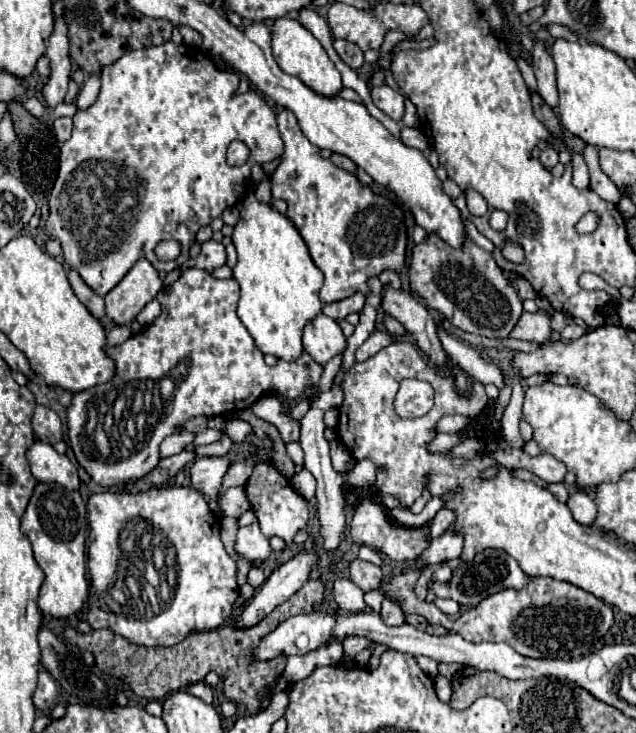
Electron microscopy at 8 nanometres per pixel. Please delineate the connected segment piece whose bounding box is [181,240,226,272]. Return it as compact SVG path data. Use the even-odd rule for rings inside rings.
M208 240L202 244L202 252L200 256L195 259L190 259L191 265L181 265L182 271L188 269L188 267L194 266L202 268L202 270L208 270L212 272L214 268L218 266L224 266L226 264L226 250L224 250L224 244L222 242L216 242L216 240Z

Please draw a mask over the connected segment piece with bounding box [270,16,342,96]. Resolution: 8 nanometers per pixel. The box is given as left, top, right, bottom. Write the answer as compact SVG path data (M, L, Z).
M290 16L276 18L270 28L272 28L272 52L274 52L274 58L276 58L278 66L286 74L298 76L306 86L310 86L312 90L316 90L318 94L324 94L324 96L334 96L342 88L340 72L336 70L336 66L328 58L326 50L312 36L312 32L308 28L304 28L296 18L290 18Z

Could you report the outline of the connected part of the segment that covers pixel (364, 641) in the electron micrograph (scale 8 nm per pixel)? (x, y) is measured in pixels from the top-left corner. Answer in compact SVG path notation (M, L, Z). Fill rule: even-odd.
M349 636L346 637L342 643L344 653L354 658L356 654L364 650L365 648L372 646L376 648L378 643L369 640L366 637Z

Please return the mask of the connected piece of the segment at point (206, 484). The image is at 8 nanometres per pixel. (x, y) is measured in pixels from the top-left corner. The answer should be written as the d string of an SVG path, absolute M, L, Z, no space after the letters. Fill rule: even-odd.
M196 458L188 466L192 486L208 496L208 505L214 513L222 512L217 495L222 484L222 476L226 474L230 462L226 458Z

